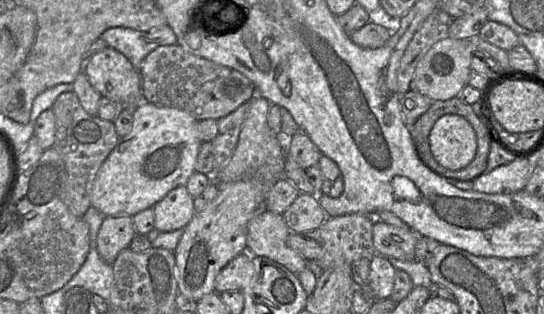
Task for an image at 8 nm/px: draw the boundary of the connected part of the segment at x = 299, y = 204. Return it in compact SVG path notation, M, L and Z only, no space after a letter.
M299 193L293 203L281 214L290 232L302 233L318 229L327 215L321 207L318 194Z

